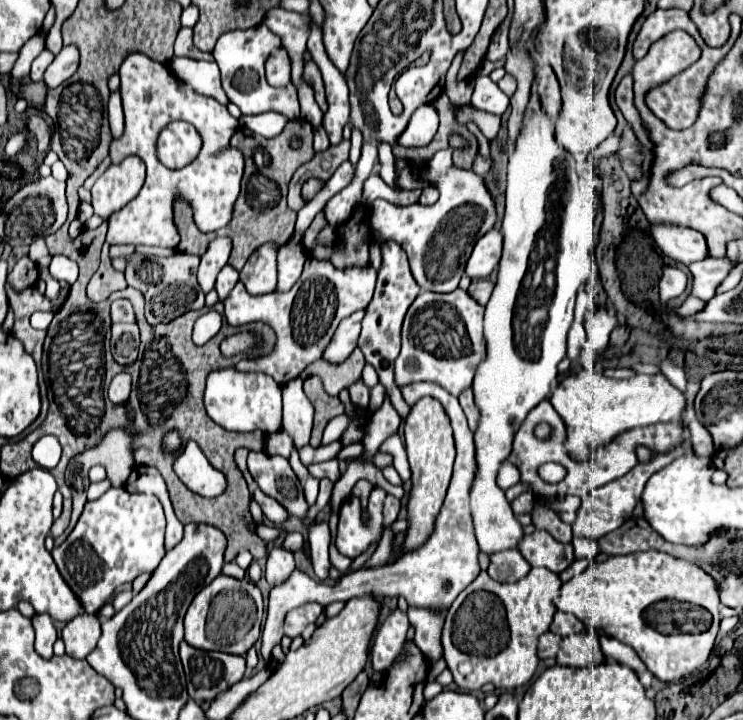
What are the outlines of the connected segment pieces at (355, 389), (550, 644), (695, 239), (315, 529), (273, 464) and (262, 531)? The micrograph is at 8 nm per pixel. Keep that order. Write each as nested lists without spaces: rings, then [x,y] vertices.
[[[359,379],[357,383],[353,383],[353,387],[349,387],[351,399],[353,399],[353,403],[357,403],[359,407],[369,405],[369,391],[371,391],[371,389],[367,389],[365,383],[363,383],[361,379]]]
[[[551,631],[541,635],[541,639],[537,641],[537,657],[539,659],[547,659],[547,657],[555,657],[557,649],[559,649],[559,643],[561,643],[561,637],[553,635]]]
[[[673,223],[651,225],[651,237],[655,245],[661,249],[661,253],[673,261],[693,263],[707,257],[705,237],[689,227],[681,227]]]
[[[317,521],[309,527],[309,545],[311,545],[311,563],[315,569],[315,575],[319,579],[329,577],[329,543],[331,543],[331,533],[327,521]]]
[[[251,451],[247,465],[265,495],[281,501],[291,515],[299,519],[305,517],[307,503],[303,497],[303,487],[285,457],[265,455],[265,451]]]
[[[253,523],[253,531],[255,531],[255,535],[259,535],[259,537],[261,537],[263,541],[267,541],[267,543],[275,541],[275,539],[277,539],[277,535],[281,533],[279,529],[267,527],[267,525],[263,525],[263,523]]]

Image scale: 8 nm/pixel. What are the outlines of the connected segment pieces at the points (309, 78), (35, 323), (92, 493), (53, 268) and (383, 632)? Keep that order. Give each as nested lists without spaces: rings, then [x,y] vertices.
[[[309,61],[309,63],[305,63],[305,81],[315,89],[315,99],[317,99],[317,103],[319,103],[319,107],[321,107],[321,111],[325,111],[327,109],[327,101],[325,101],[325,93],[323,93],[323,79],[321,79],[321,71],[319,71],[319,67],[313,63],[313,61]]]
[[[35,311],[31,315],[31,327],[33,329],[47,329],[49,323],[53,319],[53,313],[43,313],[43,311]]]
[[[105,479],[105,481],[101,481],[101,483],[91,483],[91,485],[89,485],[89,491],[87,491],[87,501],[99,499],[109,487],[111,487],[109,479]]]
[[[55,255],[55,257],[51,259],[49,271],[51,271],[51,275],[53,275],[57,281],[65,279],[65,281],[73,283],[75,277],[77,277],[77,263],[71,261],[71,259],[67,259],[67,257],[63,257],[63,255]]]
[[[399,607],[391,611],[389,617],[375,629],[373,645],[369,651],[369,661],[375,671],[385,671],[393,663],[393,659],[399,655],[397,651],[401,651],[407,629],[407,613],[403,613]]]

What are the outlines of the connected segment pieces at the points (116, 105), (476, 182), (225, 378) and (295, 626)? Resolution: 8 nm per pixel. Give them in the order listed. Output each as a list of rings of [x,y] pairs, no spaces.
[[[113,91],[111,93],[109,105],[107,105],[107,113],[109,113],[111,133],[117,139],[123,133],[123,107],[121,107],[121,95],[119,95],[119,91]]]
[[[451,149],[437,151],[437,155],[433,155],[425,165],[425,171],[428,181],[434,183],[439,191],[437,203],[429,207],[419,203],[397,207],[383,199],[373,201],[370,207],[371,237],[374,242],[392,240],[401,245],[409,257],[413,279],[421,291],[451,293],[457,289],[463,271],[469,279],[489,277],[501,259],[503,237],[493,229],[497,213],[483,179],[473,171],[455,167],[451,161]]]
[[[235,367],[217,369],[207,377],[205,409],[209,417],[227,431],[259,429],[265,433],[275,433],[281,429],[281,385],[265,373],[243,373]]]
[[[305,603],[297,609],[293,609],[287,617],[285,617],[285,635],[295,639],[301,635],[303,627],[309,623],[315,623],[317,617],[323,613],[323,607],[317,603]]]

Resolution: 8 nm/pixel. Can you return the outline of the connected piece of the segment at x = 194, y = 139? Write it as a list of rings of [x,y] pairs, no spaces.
[[[185,121],[169,123],[157,137],[157,159],[161,159],[161,163],[169,169],[181,169],[189,165],[199,151],[201,135]]]

